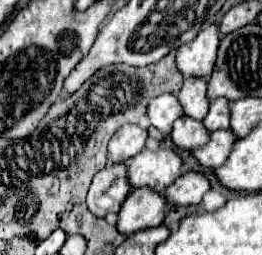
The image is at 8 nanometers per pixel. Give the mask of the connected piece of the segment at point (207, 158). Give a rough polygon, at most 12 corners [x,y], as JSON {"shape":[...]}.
{"shape":[[216,130],[206,146],[194,150],[202,166],[228,160],[236,134]]}

